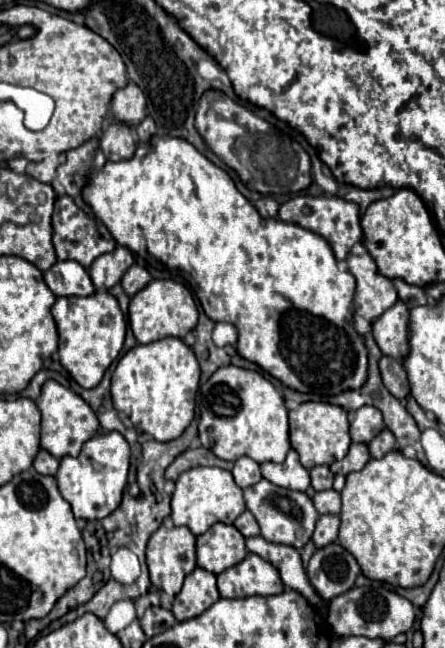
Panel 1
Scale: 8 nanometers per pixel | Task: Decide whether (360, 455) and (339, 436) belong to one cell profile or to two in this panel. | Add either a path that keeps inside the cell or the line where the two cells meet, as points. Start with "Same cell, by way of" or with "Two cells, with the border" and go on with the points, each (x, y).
Two cells, with the border (330, 466), (335, 461), (341, 461), (341, 459), (344, 459), (347, 456), (347, 453), (349, 452), (349, 447), (351, 446), (352, 442)

